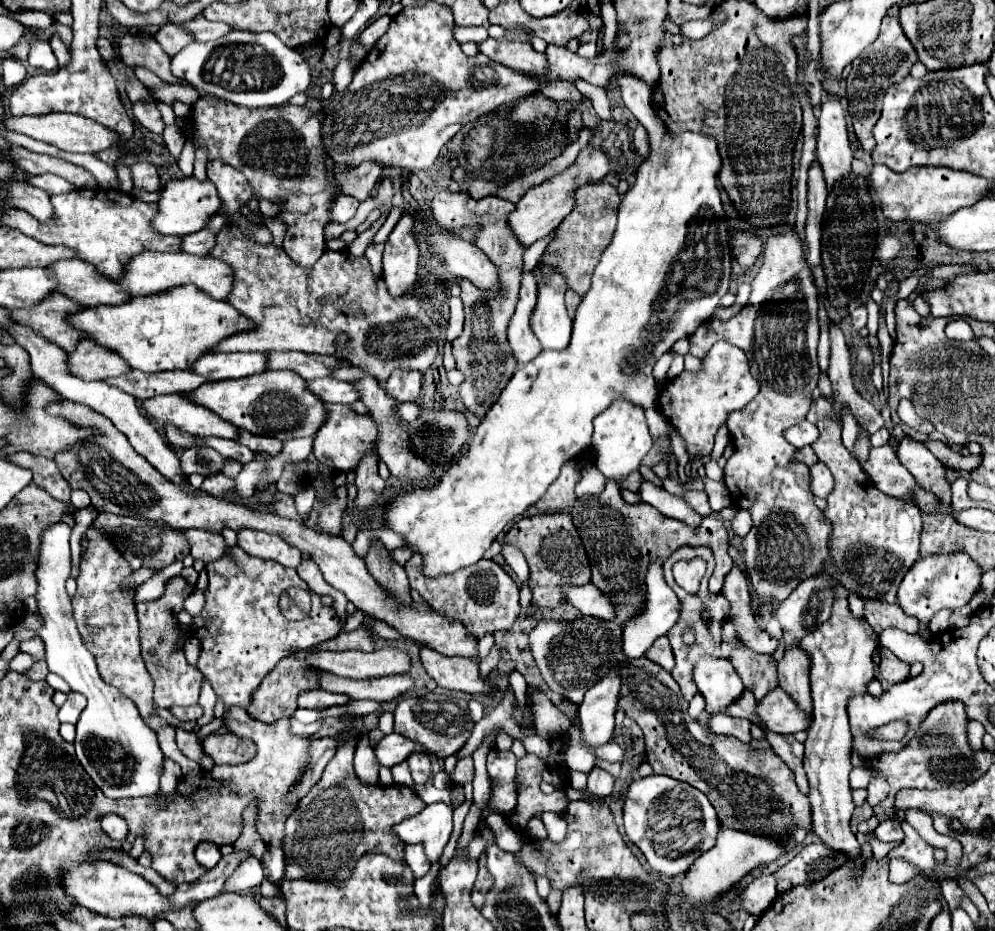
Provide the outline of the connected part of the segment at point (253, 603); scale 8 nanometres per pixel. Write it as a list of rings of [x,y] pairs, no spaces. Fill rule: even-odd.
[[[236,545],[229,548],[219,560],[208,563],[206,571],[210,577],[208,591],[204,593],[206,595],[206,607],[202,609],[202,613],[198,617],[194,617],[192,633],[202,641],[202,653],[200,653],[198,669],[210,679],[216,695],[222,697],[226,707],[240,705],[246,709],[252,689],[256,689],[260,685],[260,681],[278,665],[280,659],[288,657],[290,651],[310,649],[322,641],[328,641],[328,639],[336,637],[342,629],[342,621],[336,615],[336,611],[332,607],[322,605],[322,601],[316,593],[312,593],[312,609],[310,609],[308,619],[288,621],[280,613],[280,609],[278,609],[280,589],[294,587],[302,581],[294,569],[278,565],[276,561],[250,557]]]

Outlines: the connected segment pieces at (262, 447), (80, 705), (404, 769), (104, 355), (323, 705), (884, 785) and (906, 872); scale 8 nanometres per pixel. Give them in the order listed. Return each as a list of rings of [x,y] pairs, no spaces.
[[[248,431],[240,433],[238,443],[250,447],[256,453],[268,453],[268,455],[278,455],[282,451],[282,441],[276,441],[272,437],[260,437],[260,435],[252,435]]]
[[[70,691],[66,703],[60,707],[58,719],[60,719],[62,723],[76,723],[78,717],[80,717],[80,713],[84,711],[84,705],[86,705],[84,695],[82,695],[82,693],[76,693],[76,691]]]
[[[404,761],[402,765],[392,767],[392,777],[394,777],[394,783],[396,783],[396,785],[406,785],[406,787],[412,787],[412,785],[414,785],[406,761]]]
[[[90,339],[80,341],[76,353],[70,353],[68,365],[84,381],[106,381],[130,373],[132,367],[112,349],[106,349]]]
[[[318,689],[318,691],[302,693],[302,695],[298,697],[298,707],[322,711],[322,709],[328,709],[328,707],[334,707],[334,705],[346,705],[348,701],[350,701],[348,695],[342,695],[342,693],[330,693],[330,691]]]
[[[872,771],[872,781],[868,785],[868,803],[876,805],[880,801],[884,801],[888,797],[890,785],[886,781],[886,777],[880,771]]]
[[[890,861],[890,881],[892,883],[908,883],[912,881],[914,877],[918,875],[918,869],[912,867],[910,863],[904,863],[904,861]]]

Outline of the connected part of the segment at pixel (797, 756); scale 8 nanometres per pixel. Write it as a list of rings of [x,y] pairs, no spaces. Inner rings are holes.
[[[762,729],[768,743],[772,745],[772,749],[776,749],[776,753],[784,759],[784,763],[792,769],[794,777],[796,777],[796,785],[798,789],[808,795],[810,793],[810,785],[802,767],[802,759],[804,759],[804,745],[800,741],[796,741],[792,735],[776,735],[776,733],[768,733],[766,729]]]

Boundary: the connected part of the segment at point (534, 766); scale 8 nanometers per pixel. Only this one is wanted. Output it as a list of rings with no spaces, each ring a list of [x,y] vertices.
[[[526,755],[518,759],[516,765],[516,777],[518,777],[518,805],[516,813],[510,817],[510,823],[514,829],[526,829],[528,821],[534,815],[540,815],[544,811],[564,811],[568,805],[568,797],[564,791],[544,795],[540,791],[542,781],[542,759],[536,755]]]

